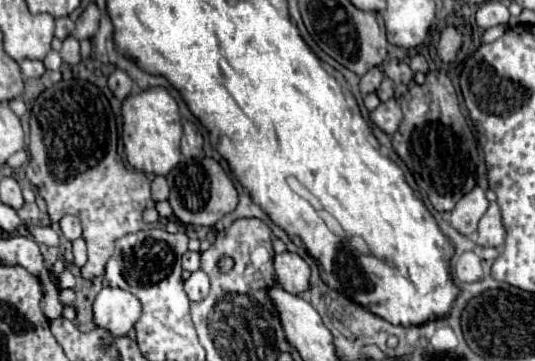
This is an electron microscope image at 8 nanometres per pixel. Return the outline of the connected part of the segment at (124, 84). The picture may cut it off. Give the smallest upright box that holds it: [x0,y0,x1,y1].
[108,68,132,100]

